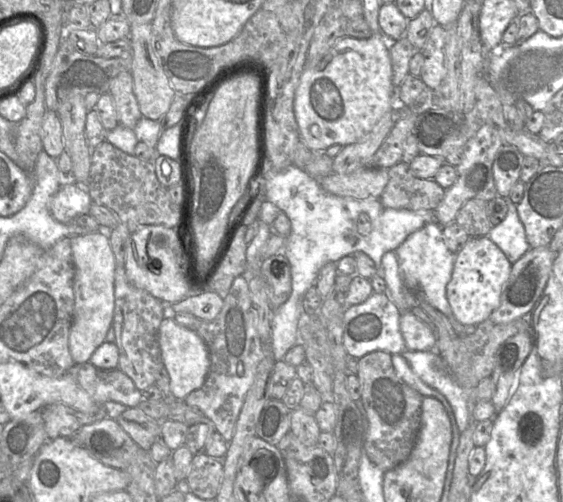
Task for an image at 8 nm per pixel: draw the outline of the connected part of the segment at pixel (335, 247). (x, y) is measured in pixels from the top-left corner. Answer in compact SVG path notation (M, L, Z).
M290 165L286 169L282 171L268 171L265 180L266 185L266 199L275 204L281 211L283 211L291 221L291 232L286 239L286 248L285 248L285 256L289 260L291 266L291 278L292 278L292 289L291 294L287 301L283 303L280 307L273 311L273 318L271 321L271 352L275 361L283 360L287 351L298 343L298 320L300 317L300 303L306 293L306 291L315 284L319 270L328 262L337 263L342 257L347 255L353 255L356 252L364 252L366 253L374 262L378 269L378 275L383 278L383 270L382 270L382 257L388 251L395 251L405 240L406 238L412 234L413 232L419 230L424 227L428 223L435 222L435 213L434 210L407 210L407 209L394 209L394 208L386 208L382 205L381 201L377 197L368 197L365 199L357 199L351 197L343 197L335 194L331 194L325 191L319 181L315 178L311 177L305 170L298 168L295 165Z

